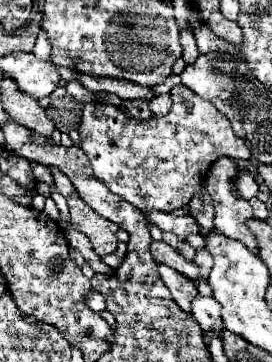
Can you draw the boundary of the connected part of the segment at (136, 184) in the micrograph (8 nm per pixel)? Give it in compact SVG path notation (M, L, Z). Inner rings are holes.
M176 85L170 91L172 107L168 115L150 117L146 121L138 121L126 115L120 107L92 101L84 103L82 109L82 123L80 123L80 147L86 151L94 175L108 185L108 189L122 199L136 205L140 211L164 211L170 213L172 209L180 209L188 205L192 197L202 195L204 177L212 165L222 155L246 155L250 159L250 151L240 137L234 135L230 121L222 115L210 101L204 101L194 91L184 85Z

